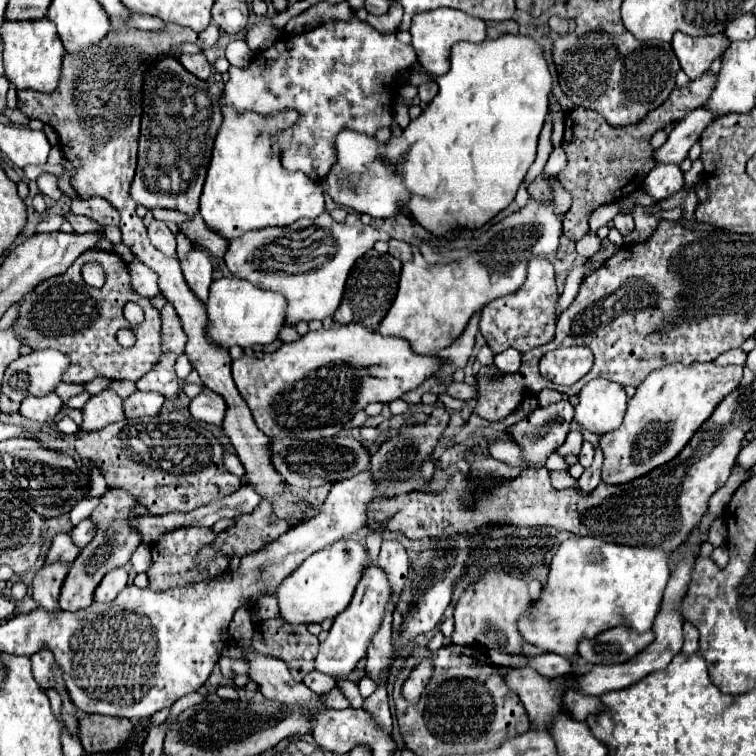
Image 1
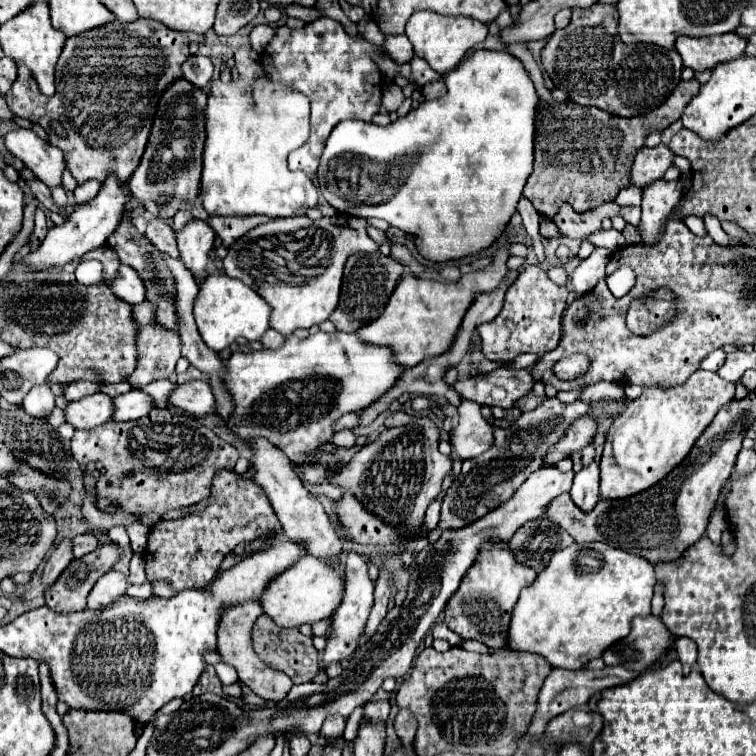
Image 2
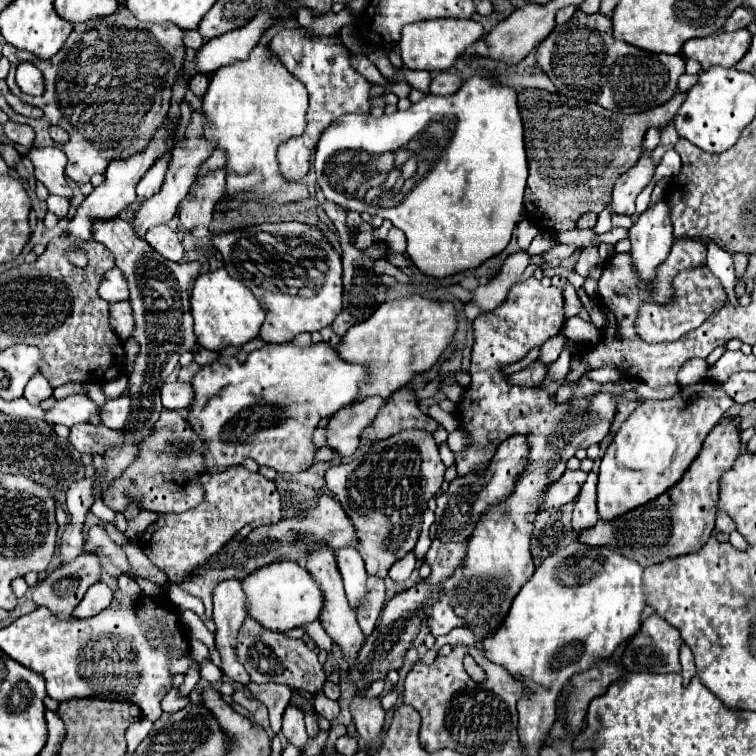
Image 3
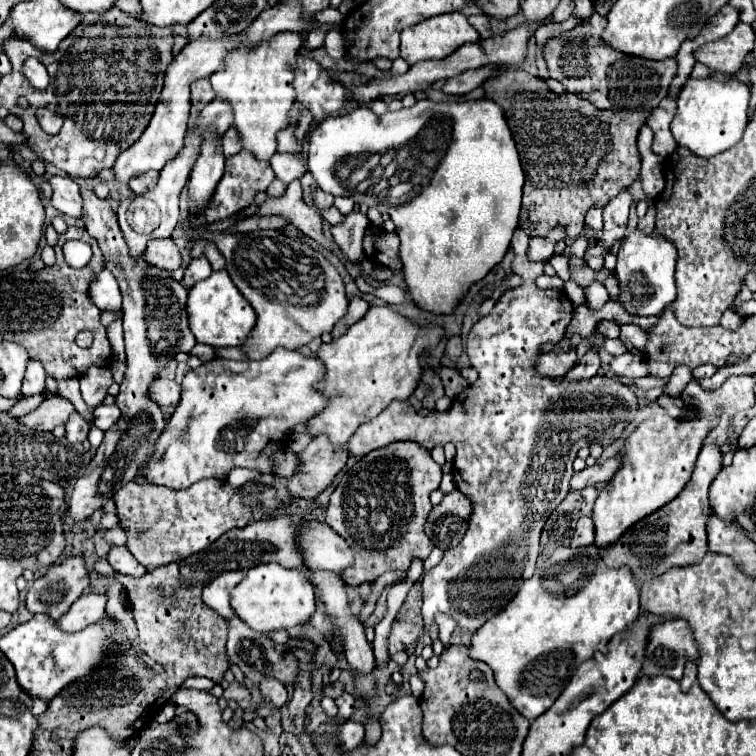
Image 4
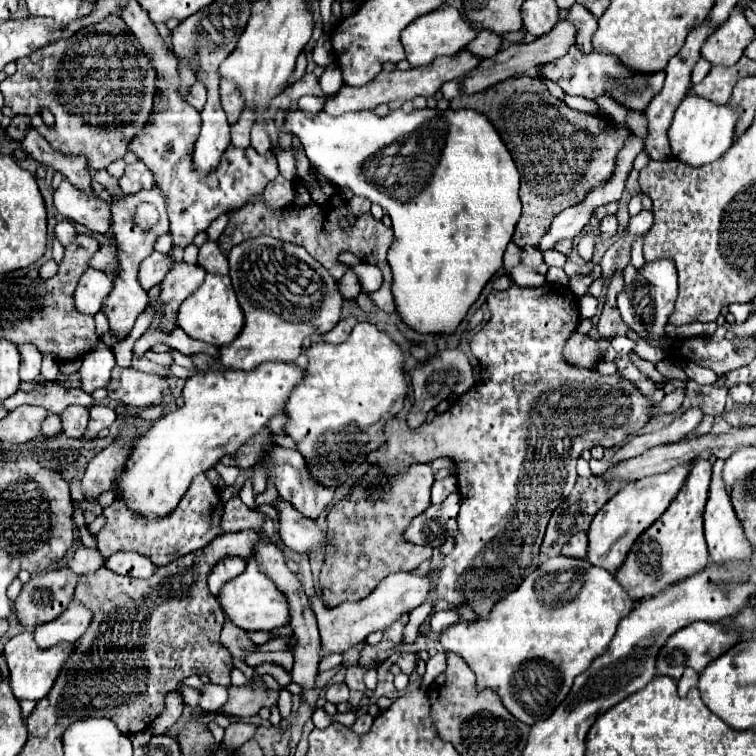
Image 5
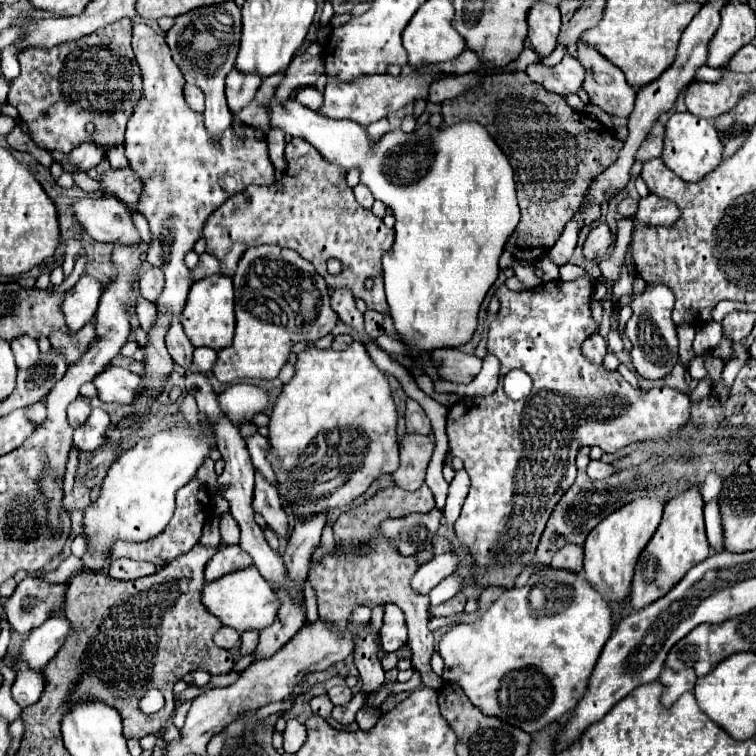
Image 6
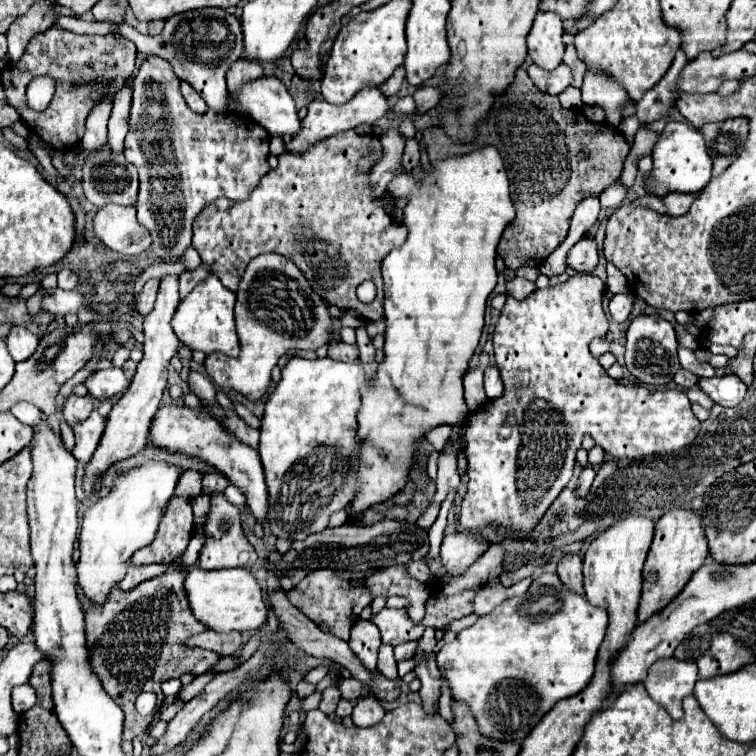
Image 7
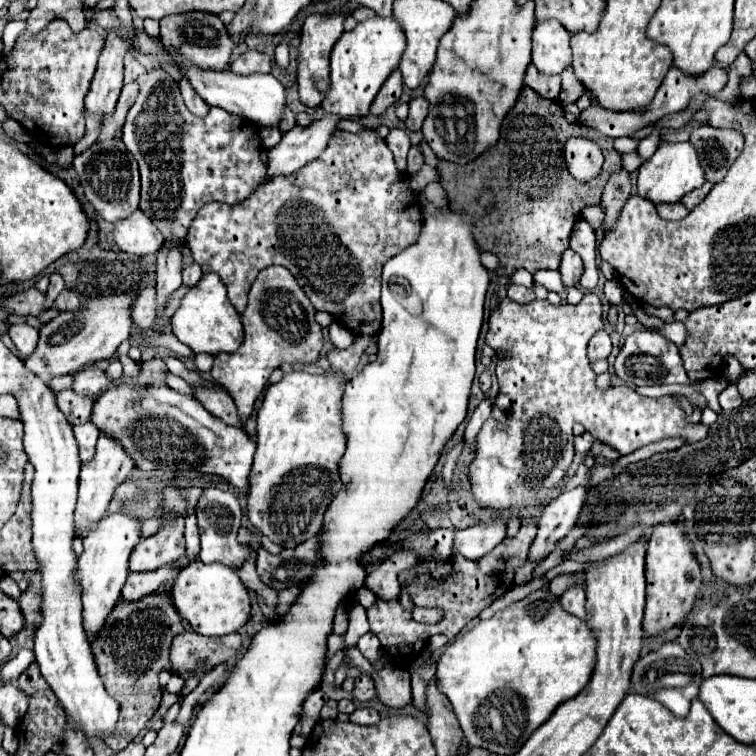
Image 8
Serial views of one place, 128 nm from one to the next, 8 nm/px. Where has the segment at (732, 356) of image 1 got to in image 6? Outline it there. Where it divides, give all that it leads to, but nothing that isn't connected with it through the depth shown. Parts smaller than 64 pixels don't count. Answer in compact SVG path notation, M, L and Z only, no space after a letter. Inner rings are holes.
M586 276L572 282L554 280L538 284L524 292L512 292L506 286L498 288L496 298L502 306L496 320L490 324L486 350L500 360L500 378L514 368L522 368L534 382L532 392L524 400L514 402L500 386L494 394L484 398L460 398L448 412L446 434L450 452L464 460L464 470L472 482L454 528L460 544L470 548L474 558L472 576L484 588L512 588L520 572L530 568L548 516L576 480L574 458L582 446L600 446L604 452L618 452L632 442L668 440L690 420L690 398L682 390L670 386L652 390L634 388L618 372L610 372L582 354L582 342L600 330L600 324L594 322L590 312L594 290L596 280ZM406 434L400 442L400 468L392 474L396 484L404 490L416 490L424 484L424 472L428 468L434 442L430 436Z

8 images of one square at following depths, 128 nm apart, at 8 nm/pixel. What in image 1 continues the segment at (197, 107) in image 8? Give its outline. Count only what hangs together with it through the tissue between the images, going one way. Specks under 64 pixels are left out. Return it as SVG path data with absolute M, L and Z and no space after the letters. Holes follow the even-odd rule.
M202 52L200 54L182 54L178 60L188 72L198 76L200 80L208 80L210 74L212 74L212 66L208 64L208 60Z

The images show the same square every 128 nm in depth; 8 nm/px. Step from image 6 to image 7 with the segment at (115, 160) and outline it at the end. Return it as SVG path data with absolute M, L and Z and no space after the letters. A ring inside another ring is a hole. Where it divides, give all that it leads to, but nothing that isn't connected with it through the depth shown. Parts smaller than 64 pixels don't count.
M124 86L114 98L114 108L112 108L110 122L108 122L108 144L112 152L124 150L124 136L128 132L130 104L132 104L132 88Z

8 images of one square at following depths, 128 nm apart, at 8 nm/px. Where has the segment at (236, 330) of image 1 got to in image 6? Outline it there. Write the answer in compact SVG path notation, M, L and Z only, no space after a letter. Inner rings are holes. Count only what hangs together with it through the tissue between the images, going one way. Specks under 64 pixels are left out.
M220 274L202 278L192 284L186 300L184 314L180 316L180 324L184 328L184 334L190 338L190 342L200 348L212 348L212 350L222 350L232 346L234 338L234 290L232 290L232 280Z

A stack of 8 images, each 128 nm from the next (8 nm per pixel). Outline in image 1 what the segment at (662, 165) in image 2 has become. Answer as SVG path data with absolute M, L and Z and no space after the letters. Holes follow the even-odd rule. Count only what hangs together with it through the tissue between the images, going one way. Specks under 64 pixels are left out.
M696 108L692 110L684 120L680 120L674 130L668 134L668 140L664 146L654 150L654 160L656 164L680 164L692 144L700 138L702 130L714 120L712 112L706 108Z

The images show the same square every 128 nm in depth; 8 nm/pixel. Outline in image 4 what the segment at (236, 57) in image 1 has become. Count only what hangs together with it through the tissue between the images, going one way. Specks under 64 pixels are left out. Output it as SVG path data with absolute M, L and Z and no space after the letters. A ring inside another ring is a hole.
M280 32L264 44L256 44L252 52L232 52L228 64L210 76L216 96L228 98L234 108L234 126L242 134L244 150L250 150L258 160L270 160L276 152L276 132L288 126L288 112L296 102L292 88L294 62L302 46L300 32Z

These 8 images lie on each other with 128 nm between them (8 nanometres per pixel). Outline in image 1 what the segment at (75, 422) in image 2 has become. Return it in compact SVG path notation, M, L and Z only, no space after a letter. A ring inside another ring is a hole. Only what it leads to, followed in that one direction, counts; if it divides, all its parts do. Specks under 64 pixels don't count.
M110 388L92 396L82 408L82 430L100 430L108 424L124 420L122 398Z

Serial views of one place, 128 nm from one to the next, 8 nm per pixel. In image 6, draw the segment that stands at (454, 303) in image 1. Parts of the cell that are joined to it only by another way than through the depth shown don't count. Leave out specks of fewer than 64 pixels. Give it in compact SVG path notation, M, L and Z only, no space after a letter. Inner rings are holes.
M354 340L346 350L336 352L336 350L318 350L314 346L310 346L308 350L296 354L296 362L294 362L294 376L290 378L288 384L282 386L280 396L276 398L274 406L272 406L272 414L270 414L270 422L268 422L268 460L274 466L274 474L278 480L278 496L288 512L288 516L292 516L294 520L306 520L308 516L316 516L322 512L330 512L334 508L342 508L346 504L350 504L352 500L356 500L358 496L362 496L368 486L382 474L392 474L398 470L400 460L398 460L398 440L396 440L396 406L392 402L392 390L388 380L384 378L384 374L376 368L376 364L372 362L372 358L368 356L368 352L364 350L364 344L360 340Z

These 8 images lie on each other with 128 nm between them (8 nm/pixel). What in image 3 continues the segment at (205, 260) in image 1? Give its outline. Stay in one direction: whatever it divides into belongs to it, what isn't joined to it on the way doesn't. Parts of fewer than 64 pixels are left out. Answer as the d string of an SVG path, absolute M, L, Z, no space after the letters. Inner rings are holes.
M214 170L206 176L200 176L200 180L192 184L186 200L180 202L180 224L186 230L192 230L200 224L208 226L212 222L214 206L224 194L224 186L226 186L224 170Z

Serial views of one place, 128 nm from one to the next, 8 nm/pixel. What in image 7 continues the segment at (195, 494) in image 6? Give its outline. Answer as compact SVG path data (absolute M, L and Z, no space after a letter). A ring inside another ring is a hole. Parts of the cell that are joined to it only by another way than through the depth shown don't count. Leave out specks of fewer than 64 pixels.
M172 498L168 512L164 514L156 538L134 552L130 562L134 566L144 564L172 564L188 546L192 536L192 506L188 500Z

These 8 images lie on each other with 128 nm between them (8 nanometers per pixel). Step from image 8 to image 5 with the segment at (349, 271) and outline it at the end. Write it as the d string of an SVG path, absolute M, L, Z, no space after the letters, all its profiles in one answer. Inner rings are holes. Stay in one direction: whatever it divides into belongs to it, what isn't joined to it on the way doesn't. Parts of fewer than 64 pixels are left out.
M310 168L308 178L304 178L304 180L296 176L294 178L294 188L296 188L296 196L284 208L270 208L270 206L266 206L264 198L258 196L256 200L250 200L242 208L232 210L228 214L230 222L224 228L222 236L218 238L222 254L228 256L232 246L236 246L244 240L266 234L266 236L272 236L272 238L278 238L278 240L284 240L284 242L290 242L290 244L296 244L296 246L304 246L308 250L308 254L314 260L318 260L330 272L330 276L338 282L344 276L344 266L340 268L336 258L338 258L340 252L352 252L360 262L374 264L382 270L384 282L382 282L380 290L370 294L370 300L380 310L384 310L386 314L392 314L396 310L394 308L394 298L392 298L392 292L390 292L392 272L390 272L390 266L386 262L386 252L388 252L388 248L394 240L392 228L386 228L370 212L360 214L354 224L347 228L340 226L340 220L349 214L349 204L346 198L342 196L342 192L330 180L324 180L320 176L320 172L316 172L316 168Z

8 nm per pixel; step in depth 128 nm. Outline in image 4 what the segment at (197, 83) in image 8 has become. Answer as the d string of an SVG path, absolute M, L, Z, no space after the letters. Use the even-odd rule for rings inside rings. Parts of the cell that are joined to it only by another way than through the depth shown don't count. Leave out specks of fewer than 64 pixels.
M418 100L412 108L386 112L376 116L370 108L356 108L340 116L328 116L308 134L308 170L318 186L332 196L350 196L356 204L380 204L376 192L356 192L348 184L348 176L364 180L372 188L372 180L412 180L416 176L416 192L402 208L388 208L386 214L396 224L400 238L398 256L402 274L412 302L436 316L452 314L472 284L482 280L494 266L498 266L508 252L514 230L518 228L518 214L522 206L524 172L520 156L512 140L504 112L492 100L474 102L432 102Z

